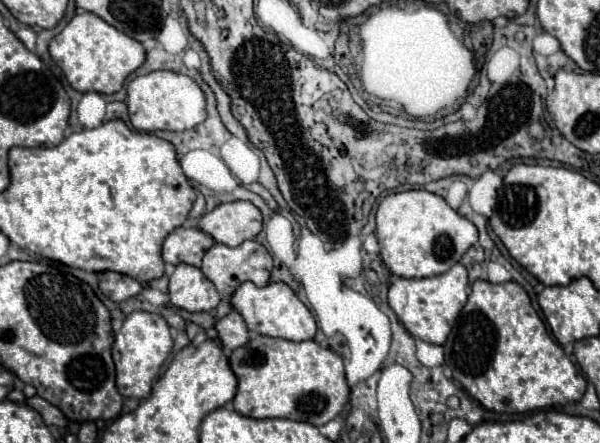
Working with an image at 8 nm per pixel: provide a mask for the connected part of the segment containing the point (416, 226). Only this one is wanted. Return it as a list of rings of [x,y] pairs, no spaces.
[[[423,189],[387,195],[377,209],[375,235],[383,263],[399,277],[441,275],[477,243],[477,227],[453,211],[443,197]]]

